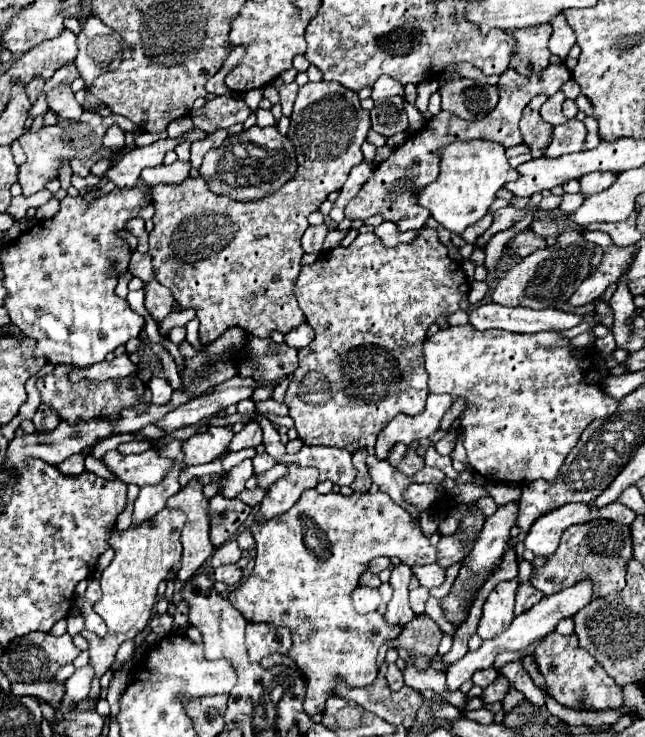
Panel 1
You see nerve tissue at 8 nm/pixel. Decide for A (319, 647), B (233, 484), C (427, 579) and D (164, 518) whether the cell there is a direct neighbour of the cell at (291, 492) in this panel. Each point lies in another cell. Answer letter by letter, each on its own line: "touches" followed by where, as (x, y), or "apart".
A: touches (290, 508)
B: apart
C: apart
D: apart

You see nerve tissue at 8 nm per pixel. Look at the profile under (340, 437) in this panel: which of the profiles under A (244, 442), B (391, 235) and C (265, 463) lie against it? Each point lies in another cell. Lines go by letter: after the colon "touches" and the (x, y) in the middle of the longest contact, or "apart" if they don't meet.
A: apart
B: touches (395, 245)
C: apart

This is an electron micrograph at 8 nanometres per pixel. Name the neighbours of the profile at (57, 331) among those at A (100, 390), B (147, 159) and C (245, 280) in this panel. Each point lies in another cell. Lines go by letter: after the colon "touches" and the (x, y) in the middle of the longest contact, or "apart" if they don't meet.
A: touches (63, 363)
B: touches (130, 186)
C: touches (151, 195)

